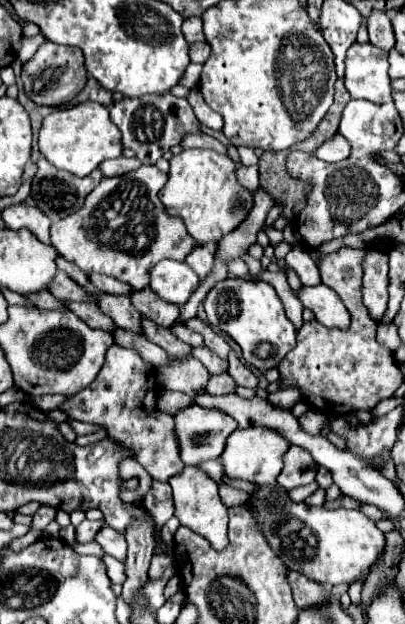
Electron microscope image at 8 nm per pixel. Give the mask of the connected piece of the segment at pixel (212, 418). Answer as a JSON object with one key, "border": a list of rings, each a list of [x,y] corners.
{"border":[[[191,403],[189,407],[173,413],[173,421],[175,421],[175,437],[181,451],[181,461],[185,465],[199,465],[203,461],[219,459],[225,447],[225,439],[237,429],[237,423],[225,411],[207,409],[197,403]]]}

